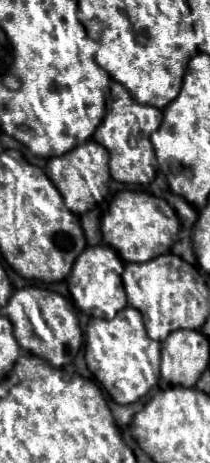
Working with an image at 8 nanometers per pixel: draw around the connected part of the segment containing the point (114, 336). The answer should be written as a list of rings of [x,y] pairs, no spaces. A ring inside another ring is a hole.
[[[124,307],[114,319],[90,319],[86,329],[86,365],[94,379],[110,393],[110,397],[128,405],[144,397],[152,385],[160,379],[160,345],[154,343],[154,363],[148,353],[152,339],[148,339],[142,315],[134,307]],[[154,365],[154,377],[152,377]]]

